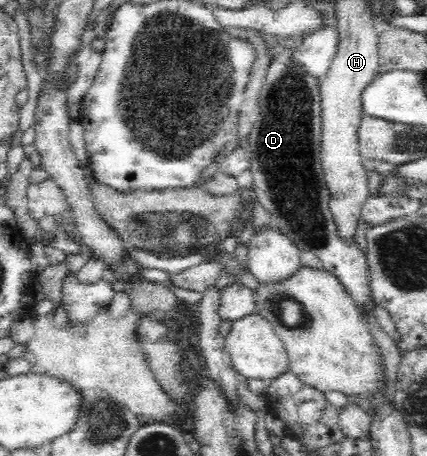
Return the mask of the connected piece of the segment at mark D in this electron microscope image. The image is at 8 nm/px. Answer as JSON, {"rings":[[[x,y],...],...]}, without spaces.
{"rings":[[[278,44],[272,49],[272,57],[266,69],[266,79],[262,81],[262,87],[258,91],[258,105],[260,114],[248,135],[247,149],[250,158],[249,170],[253,173],[253,184],[250,196],[257,199],[270,213],[273,223],[286,237],[289,237],[300,252],[310,251],[314,257],[322,261],[326,271],[332,273],[352,297],[358,312],[363,317],[366,313],[372,313],[376,309],[375,299],[371,285],[370,268],[366,253],[360,250],[358,243],[352,236],[338,234],[338,221],[334,220],[330,211],[330,199],[332,192],[326,184],[324,166],[321,158],[321,98],[319,95],[318,78],[312,72],[306,70],[302,62],[296,62],[296,48]]]}

